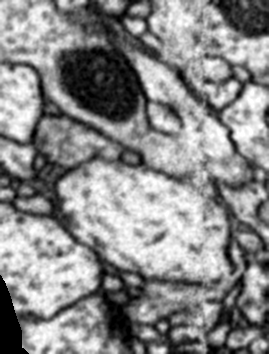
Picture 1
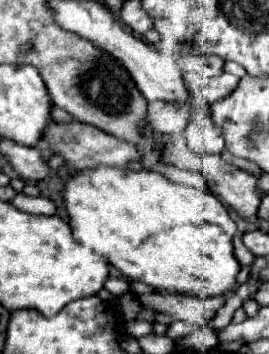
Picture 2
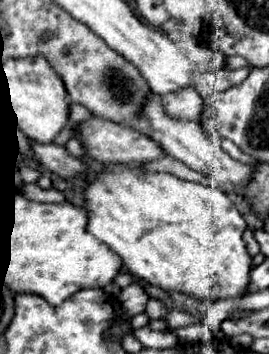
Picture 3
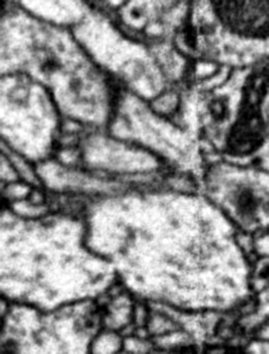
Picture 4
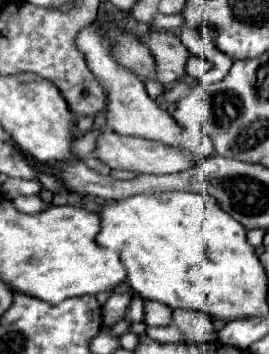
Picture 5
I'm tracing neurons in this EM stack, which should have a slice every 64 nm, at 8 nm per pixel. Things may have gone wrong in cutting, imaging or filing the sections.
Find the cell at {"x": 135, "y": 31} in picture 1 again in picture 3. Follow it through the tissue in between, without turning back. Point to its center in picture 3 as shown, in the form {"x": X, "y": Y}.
{"x": 151, "y": 3}

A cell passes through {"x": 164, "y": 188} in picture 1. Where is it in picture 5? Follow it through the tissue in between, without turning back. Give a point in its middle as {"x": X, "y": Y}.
{"x": 180, "y": 249}

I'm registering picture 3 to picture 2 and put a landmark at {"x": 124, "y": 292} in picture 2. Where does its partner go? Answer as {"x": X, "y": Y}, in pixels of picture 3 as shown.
{"x": 130, "y": 286}

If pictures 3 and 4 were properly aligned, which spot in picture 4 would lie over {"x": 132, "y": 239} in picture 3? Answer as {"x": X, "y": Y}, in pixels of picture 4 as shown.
{"x": 121, "y": 249}

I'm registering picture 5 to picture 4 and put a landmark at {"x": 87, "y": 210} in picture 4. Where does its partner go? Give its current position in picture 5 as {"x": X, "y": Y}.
{"x": 91, "y": 206}

